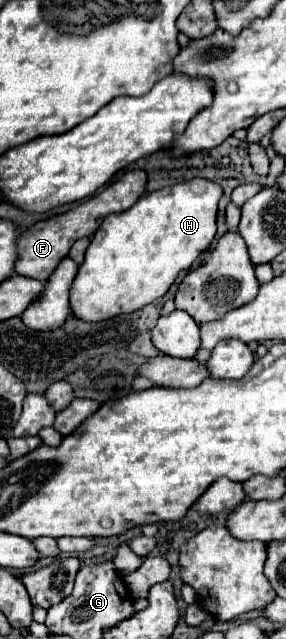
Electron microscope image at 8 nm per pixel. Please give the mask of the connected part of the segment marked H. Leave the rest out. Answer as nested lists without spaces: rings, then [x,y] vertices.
[[[194,177],[168,189],[146,193],[128,211],[108,215],[94,233],[86,251],[86,259],[80,265],[76,283],[72,285],[70,301],[74,315],[84,321],[102,321],[120,313],[138,311],[140,307],[160,299],[176,281],[178,273],[188,271],[192,263],[200,257],[200,253],[206,251],[216,237],[216,213],[222,195],[224,189],[216,181]]]

